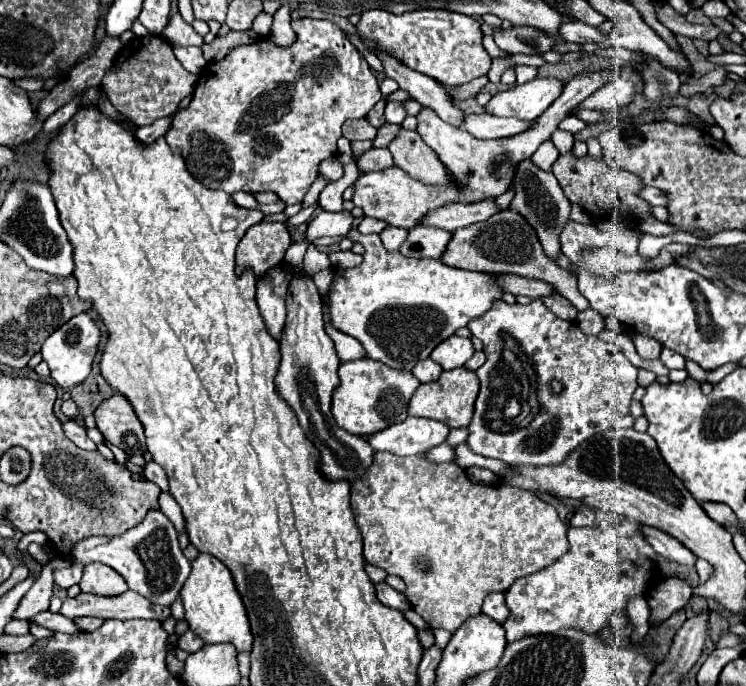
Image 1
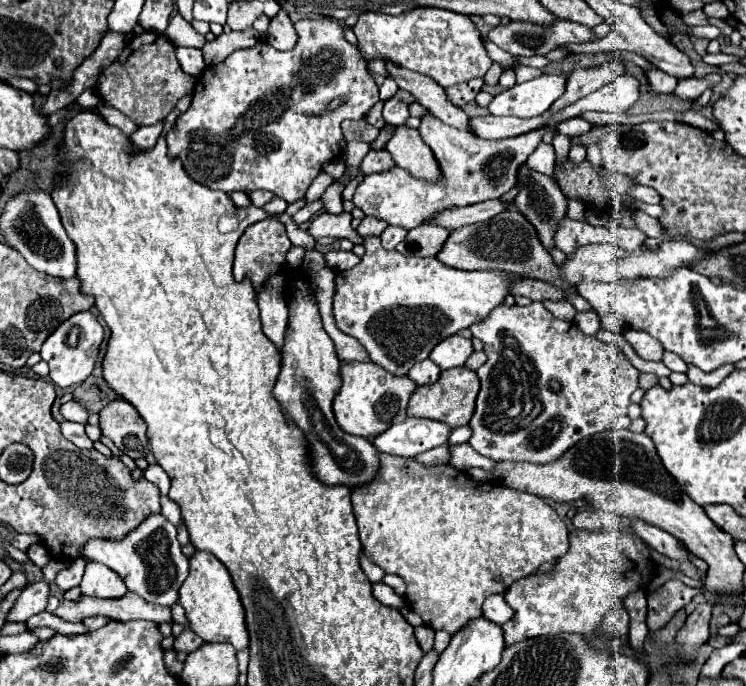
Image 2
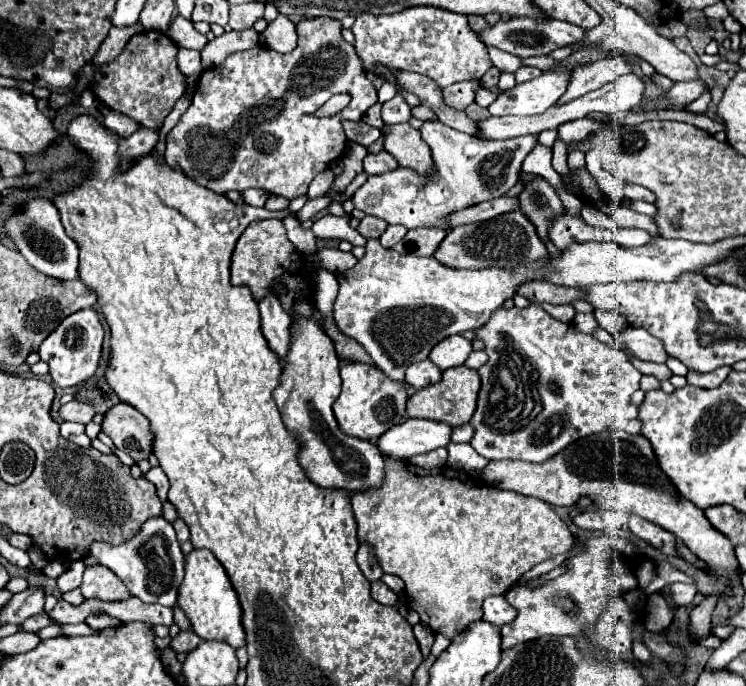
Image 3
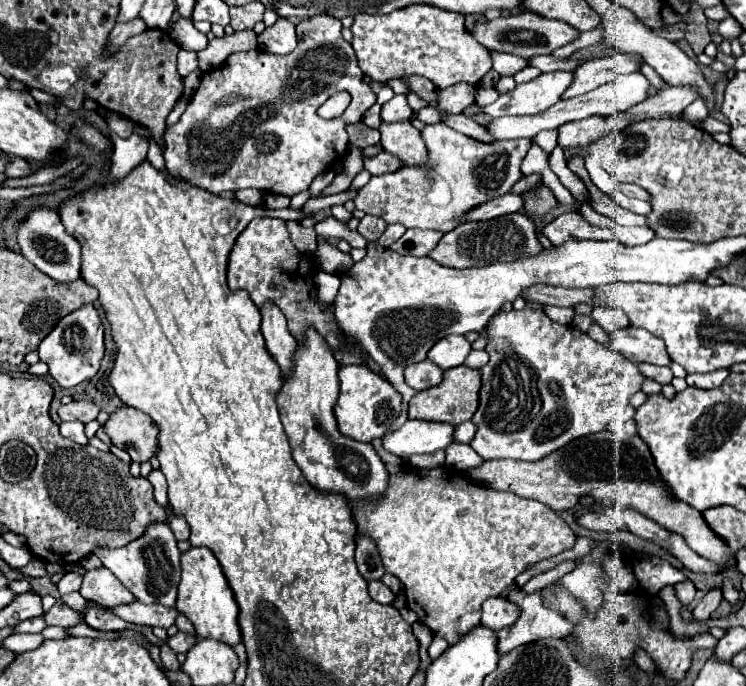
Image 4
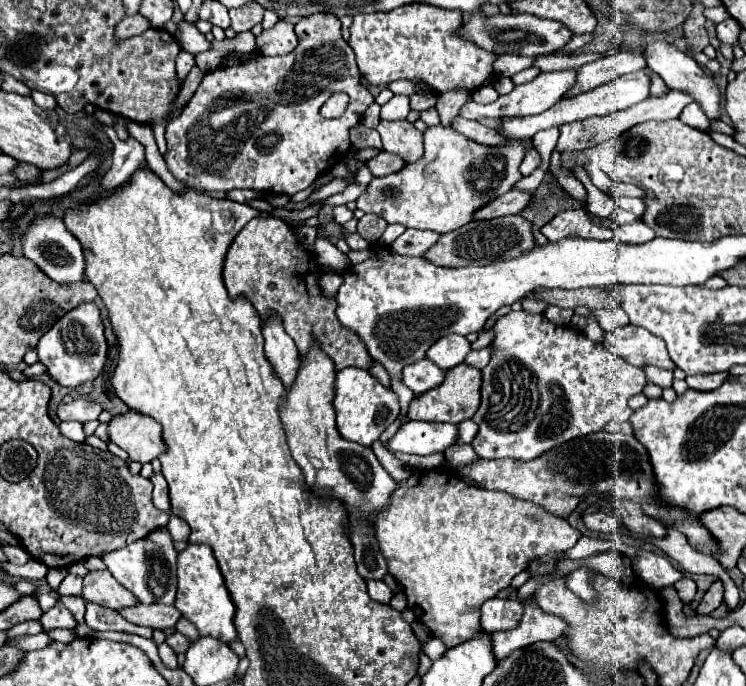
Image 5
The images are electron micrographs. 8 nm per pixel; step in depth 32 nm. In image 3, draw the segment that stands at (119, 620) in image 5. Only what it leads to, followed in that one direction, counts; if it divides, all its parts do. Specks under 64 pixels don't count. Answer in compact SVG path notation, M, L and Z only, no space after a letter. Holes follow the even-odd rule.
M92 614L86 618L86 624L92 628L92 630L102 630L102 628L108 628L108 626L118 626L122 622L118 620L112 620L112 616L104 616L104 614Z

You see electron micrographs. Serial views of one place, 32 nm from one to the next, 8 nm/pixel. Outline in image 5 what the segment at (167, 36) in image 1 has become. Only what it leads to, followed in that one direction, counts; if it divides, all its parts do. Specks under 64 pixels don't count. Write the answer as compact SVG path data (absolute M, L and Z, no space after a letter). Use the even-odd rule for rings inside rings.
M182 20L178 24L178 32L174 34L174 38L182 46L182 50L186 50L190 54L198 54L198 52L204 52L210 48L210 42L206 40L206 36L202 32L198 32L194 28L194 24L190 24L186 20Z

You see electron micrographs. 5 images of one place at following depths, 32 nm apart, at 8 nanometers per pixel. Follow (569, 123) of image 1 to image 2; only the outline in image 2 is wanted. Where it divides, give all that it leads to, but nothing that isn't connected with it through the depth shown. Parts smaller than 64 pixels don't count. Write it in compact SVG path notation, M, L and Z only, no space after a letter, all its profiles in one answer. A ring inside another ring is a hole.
M570 118L570 120L560 122L560 126L558 126L556 130L558 130L558 132L562 132L562 134L566 134L566 136L570 136L570 138L574 138L574 136L584 134L584 132L586 132L586 130L590 130L590 128L592 128L592 124L590 124L590 122L582 120L582 118Z

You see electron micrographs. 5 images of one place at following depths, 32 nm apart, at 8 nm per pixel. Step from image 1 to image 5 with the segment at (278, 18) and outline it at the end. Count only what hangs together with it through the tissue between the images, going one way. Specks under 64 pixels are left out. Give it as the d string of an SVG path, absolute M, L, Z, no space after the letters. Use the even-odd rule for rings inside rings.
M278 20L268 34L260 34L256 38L258 44L258 52L266 54L266 56L276 56L276 54L290 54L298 40L296 40L296 32L294 32L294 24L286 22L286 20Z

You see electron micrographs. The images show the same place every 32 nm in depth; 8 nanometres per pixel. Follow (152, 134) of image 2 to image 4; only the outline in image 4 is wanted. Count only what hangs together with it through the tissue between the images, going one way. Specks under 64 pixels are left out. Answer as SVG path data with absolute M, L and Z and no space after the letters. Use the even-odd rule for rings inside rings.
M110 132L112 142L114 142L114 156L112 156L112 170L110 170L110 178L122 178L126 176L134 164L140 164L144 160L144 156L148 154L148 146L150 140L154 140L152 134L132 134L130 138L122 140L118 138L114 132Z

